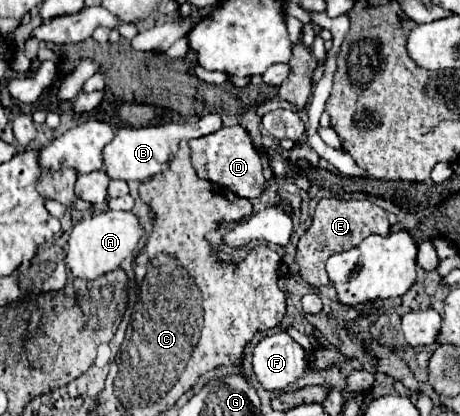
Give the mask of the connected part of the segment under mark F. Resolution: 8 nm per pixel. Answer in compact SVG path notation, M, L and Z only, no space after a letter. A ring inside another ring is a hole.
M289 333L263 337L253 351L253 371L265 389L287 389L307 373L305 349Z

